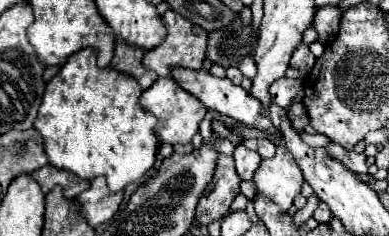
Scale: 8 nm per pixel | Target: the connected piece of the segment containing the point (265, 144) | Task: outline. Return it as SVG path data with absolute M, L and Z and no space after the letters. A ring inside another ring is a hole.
M243 139L243 145L251 151L257 151L263 159L269 159L275 155L275 143L269 139Z

